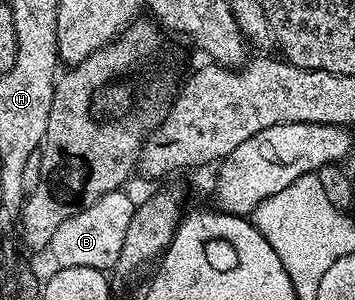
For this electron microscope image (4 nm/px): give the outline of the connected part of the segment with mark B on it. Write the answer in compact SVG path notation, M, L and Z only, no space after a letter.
M126 190L112 194L104 194L88 210L80 210L80 214L72 214L68 222L61 224L52 234L52 242L48 249L54 255L58 268L68 266L92 266L103 270L113 269L116 258L120 258L120 246L124 246L124 234L128 230L128 222L132 222L135 201L130 201Z

